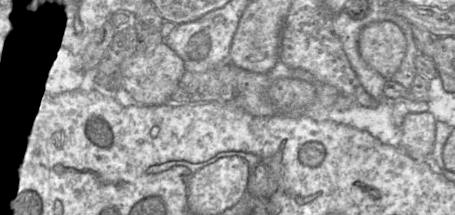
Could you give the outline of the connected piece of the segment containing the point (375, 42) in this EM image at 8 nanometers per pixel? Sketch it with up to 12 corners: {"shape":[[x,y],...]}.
{"shape":[[395,23],[362,29],[358,48],[371,68],[392,80],[407,40]]}

